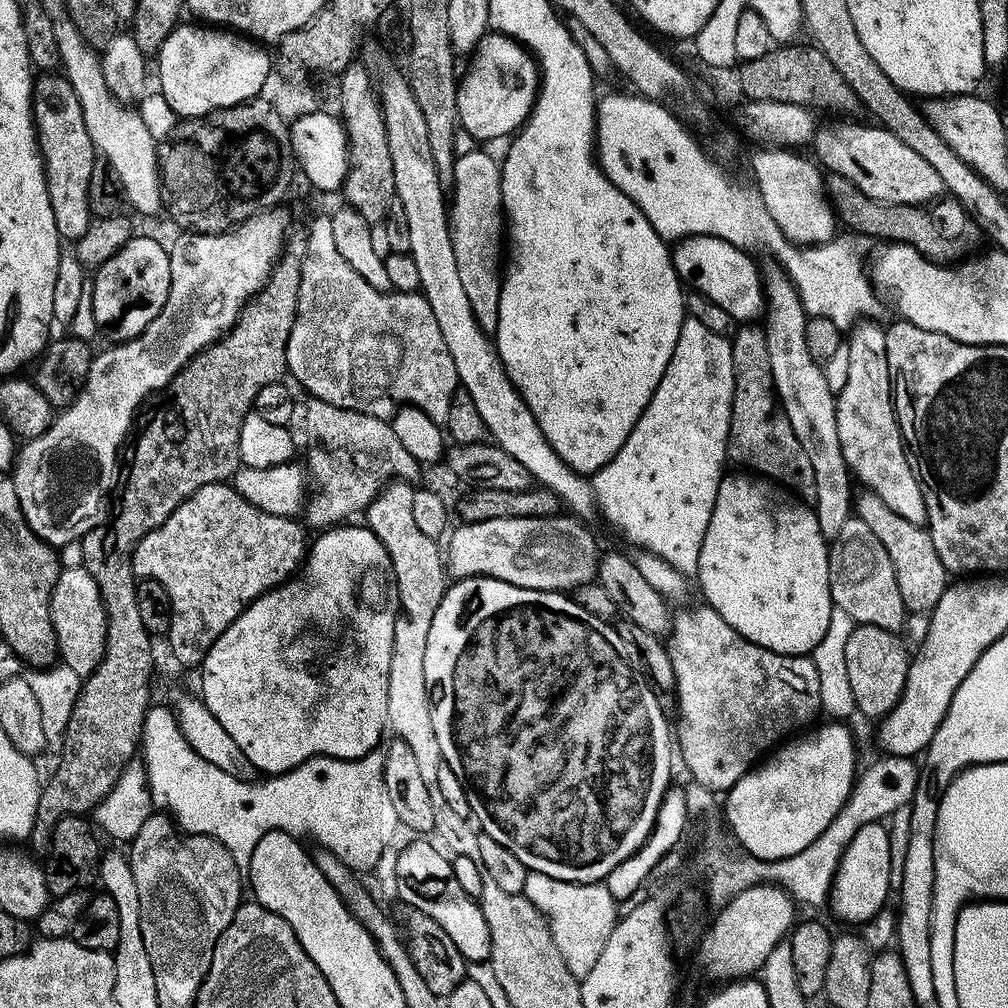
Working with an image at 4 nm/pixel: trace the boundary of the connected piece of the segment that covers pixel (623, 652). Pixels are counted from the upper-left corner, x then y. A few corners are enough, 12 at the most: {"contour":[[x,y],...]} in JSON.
{"contour":[[445,587],[441,761],[529,872],[604,882],[674,740],[571,595]]}

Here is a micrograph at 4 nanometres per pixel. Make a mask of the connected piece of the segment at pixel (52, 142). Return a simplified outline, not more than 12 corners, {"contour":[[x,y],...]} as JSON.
{"contour":[[63,75],[33,83],[32,123],[61,241],[94,218],[98,153]]}

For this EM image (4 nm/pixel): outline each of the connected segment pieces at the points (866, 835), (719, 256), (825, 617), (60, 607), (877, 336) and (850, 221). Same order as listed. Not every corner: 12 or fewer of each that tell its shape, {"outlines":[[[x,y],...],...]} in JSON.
{"outlines":[[[867,823],[843,852],[829,909],[862,926],[891,893],[890,840]],[[713,236],[671,249],[685,285],[737,322],[766,308],[762,272]],[[720,477],[696,576],[745,640],[807,656],[834,607],[805,501]],[[83,565],[61,569],[51,622],[83,680],[104,660],[108,615]],[[851,329],[836,396],[848,471],[923,525],[924,489],[896,418],[885,329]],[[833,172],[824,195],[843,227],[908,244],[948,266],[977,251],[958,201],[883,204]]]}

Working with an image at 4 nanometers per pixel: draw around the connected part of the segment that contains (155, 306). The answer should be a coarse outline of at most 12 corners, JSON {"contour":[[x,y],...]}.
{"contour":[[148,236],[95,269],[97,329],[109,341],[158,318],[169,249]]}

